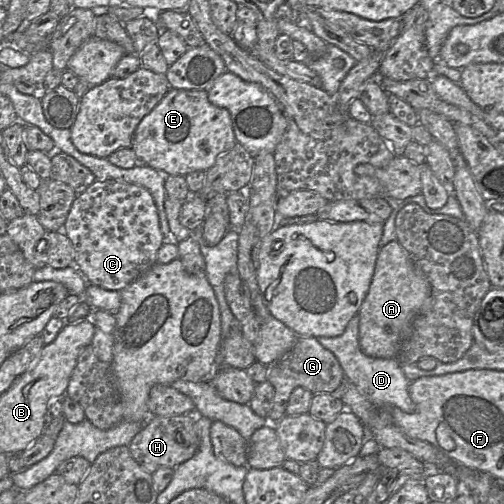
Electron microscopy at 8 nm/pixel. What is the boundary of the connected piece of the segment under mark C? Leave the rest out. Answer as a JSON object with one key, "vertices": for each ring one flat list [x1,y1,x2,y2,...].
{"vertices":[[116,180,95,181,74,200,63,232,75,250,75,264,88,283,121,291,157,263,158,251,165,242,155,200,144,187]]}

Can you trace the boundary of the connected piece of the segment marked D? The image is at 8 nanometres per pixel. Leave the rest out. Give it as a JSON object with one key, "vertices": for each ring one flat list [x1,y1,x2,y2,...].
{"vertices":[[359,312,350,320,345,331,337,337,318,337,318,342,331,351,339,361,345,378,377,408,382,408,388,416,389,406,395,406,405,413,413,413,415,404,409,395,410,381,404,375,397,358,375,358,364,354,359,345]]}

